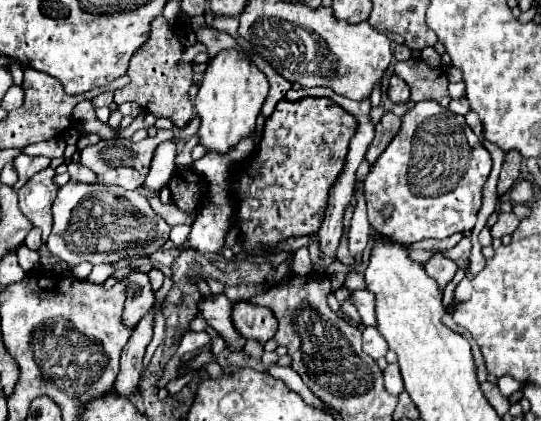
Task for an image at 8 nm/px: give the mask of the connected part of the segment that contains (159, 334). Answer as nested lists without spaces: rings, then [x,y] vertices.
[[[156,308],[154,334],[150,344],[146,348],[145,356],[143,358],[142,374],[140,374],[140,380],[144,378],[144,372],[146,372],[146,366],[150,363],[150,360],[156,351],[157,347],[162,343],[165,337],[165,319],[159,308]]]

